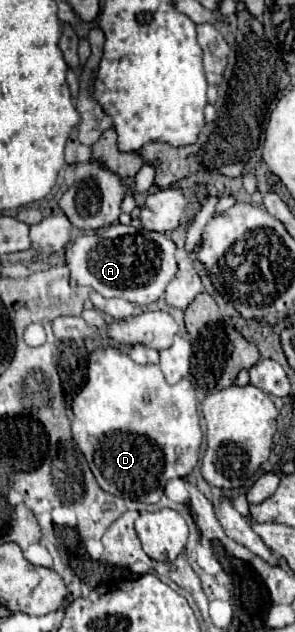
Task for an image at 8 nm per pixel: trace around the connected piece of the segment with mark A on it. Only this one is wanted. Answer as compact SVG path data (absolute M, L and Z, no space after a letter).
M119 222L109 228L81 234L67 248L67 266L71 268L71 284L83 284L105 298L123 298L133 304L153 304L163 298L167 284L177 274L175 242L167 234L145 228L123 226Z

